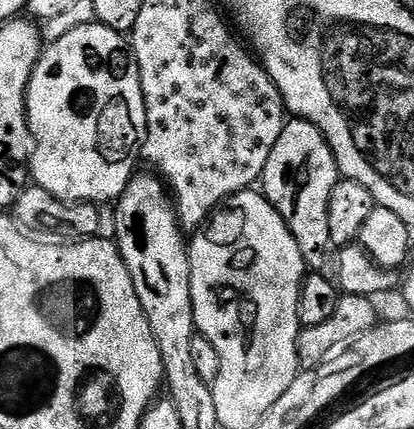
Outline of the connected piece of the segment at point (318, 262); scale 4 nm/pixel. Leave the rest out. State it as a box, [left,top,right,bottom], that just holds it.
[260,119,339,271]

